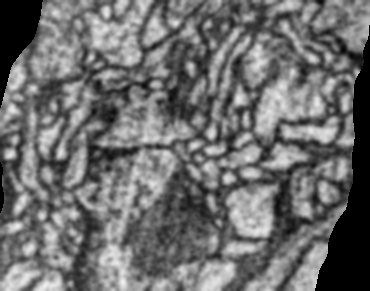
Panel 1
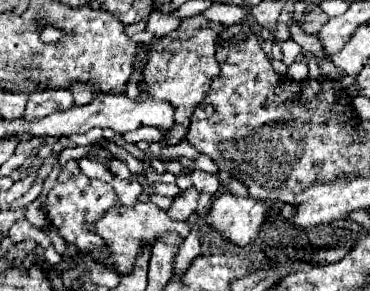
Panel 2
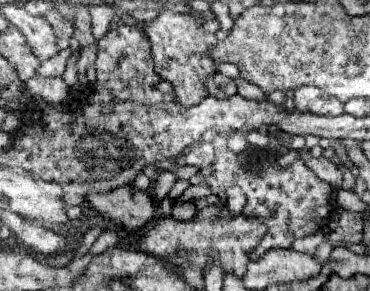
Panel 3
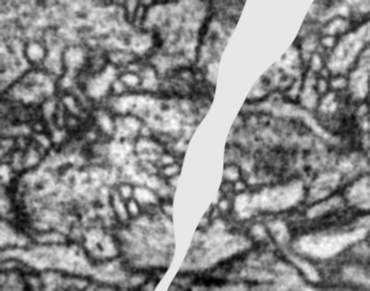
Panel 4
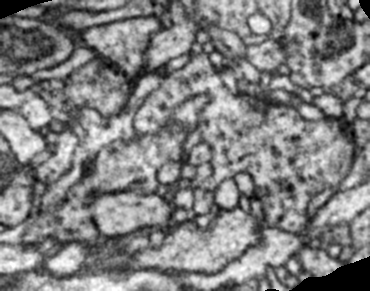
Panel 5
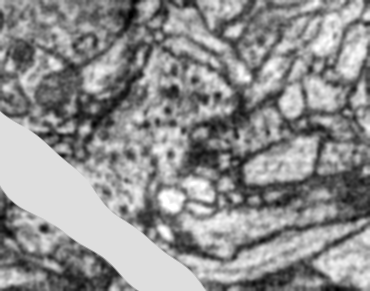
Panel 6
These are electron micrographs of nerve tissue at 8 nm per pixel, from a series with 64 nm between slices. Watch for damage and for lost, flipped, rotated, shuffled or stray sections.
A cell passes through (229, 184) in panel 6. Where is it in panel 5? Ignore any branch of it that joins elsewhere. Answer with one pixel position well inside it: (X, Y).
(184, 198)

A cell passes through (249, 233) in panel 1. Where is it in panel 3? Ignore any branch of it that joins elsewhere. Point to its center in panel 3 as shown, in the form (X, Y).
(131, 211)

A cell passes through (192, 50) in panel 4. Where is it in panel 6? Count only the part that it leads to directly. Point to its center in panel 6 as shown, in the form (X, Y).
(216, 7)

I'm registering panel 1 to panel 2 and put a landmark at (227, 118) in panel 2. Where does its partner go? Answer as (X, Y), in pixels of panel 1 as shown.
(147, 180)

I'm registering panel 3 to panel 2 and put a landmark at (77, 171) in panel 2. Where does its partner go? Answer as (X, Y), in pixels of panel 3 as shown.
(292, 171)

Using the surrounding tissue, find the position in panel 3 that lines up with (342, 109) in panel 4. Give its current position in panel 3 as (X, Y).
(47, 102)

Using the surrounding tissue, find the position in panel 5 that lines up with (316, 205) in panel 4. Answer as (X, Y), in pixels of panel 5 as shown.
(94, 244)

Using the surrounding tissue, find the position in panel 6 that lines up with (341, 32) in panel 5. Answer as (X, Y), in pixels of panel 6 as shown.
(3, 94)

